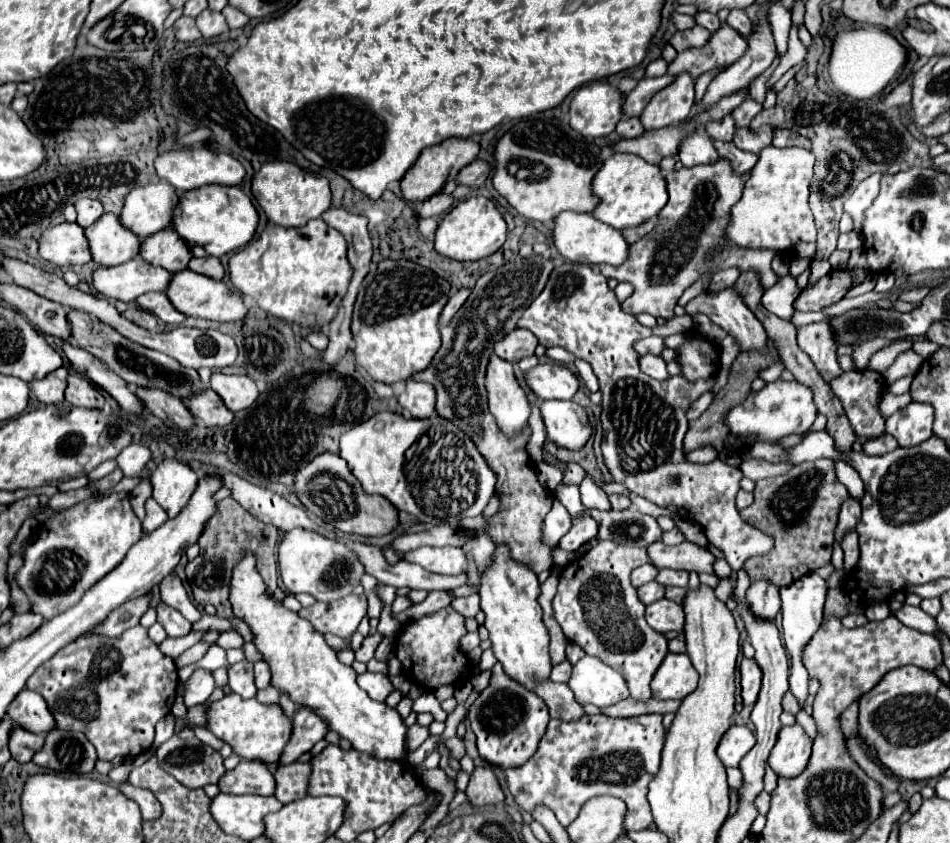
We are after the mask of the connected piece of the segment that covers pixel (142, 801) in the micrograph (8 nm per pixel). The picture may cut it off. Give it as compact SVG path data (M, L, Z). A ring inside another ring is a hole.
M125 782L125 784L121 786L121 792L123 792L127 798L133 798L133 800L139 804L143 820L155 820L155 818L159 818L161 804L157 802L157 798L155 798L149 790L145 790L145 788L135 788L135 786L131 786L129 782Z

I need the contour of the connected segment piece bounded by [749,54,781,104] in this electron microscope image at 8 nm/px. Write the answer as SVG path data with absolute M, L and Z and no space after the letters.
M777 54L777 58L775 58L775 60L773 60L773 63L771 64L771 66L765 72L763 72L763 74L761 74L761 76L757 77L751 83L751 85L749 87L749 91L750 91L751 97L756 102L759 102L761 104L764 102L764 100L766 98L766 87L765 87L766 82L772 75L775 68L777 68L778 64L779 64L779 60L781 60L781 56L779 56L779 54Z

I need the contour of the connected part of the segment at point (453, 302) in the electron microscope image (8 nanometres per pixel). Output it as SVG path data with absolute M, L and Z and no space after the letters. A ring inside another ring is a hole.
M461 288L461 290L457 290L457 292L449 298L447 306L445 306L443 312L441 312L441 324L447 324L447 320L451 320L451 316L465 304L465 300L467 300L469 294L471 294L471 289Z

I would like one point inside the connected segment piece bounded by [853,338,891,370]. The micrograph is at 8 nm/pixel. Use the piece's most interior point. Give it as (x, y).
(863, 352)

